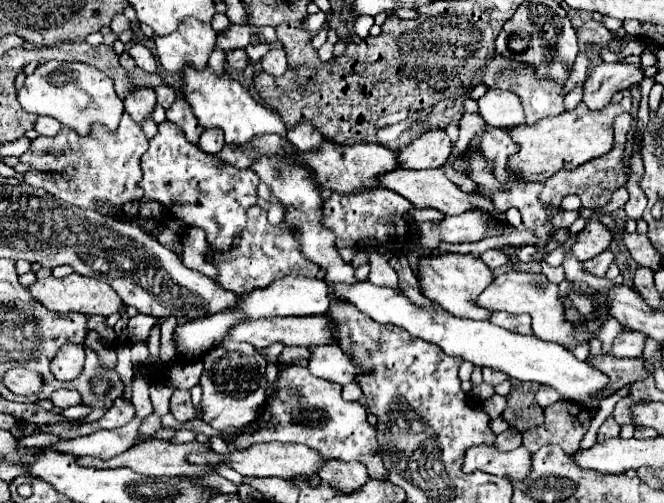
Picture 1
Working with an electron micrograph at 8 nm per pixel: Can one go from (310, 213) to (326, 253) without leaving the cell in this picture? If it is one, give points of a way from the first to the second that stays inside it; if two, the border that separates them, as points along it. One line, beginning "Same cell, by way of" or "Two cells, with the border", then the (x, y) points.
Same cell, by way of (318, 239)

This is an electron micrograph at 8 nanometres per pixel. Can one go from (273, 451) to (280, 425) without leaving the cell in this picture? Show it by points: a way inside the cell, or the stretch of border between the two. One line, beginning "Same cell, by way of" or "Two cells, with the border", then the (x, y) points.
Two cells, with the border (231, 449), (241, 450), (248, 448), (249, 445), (260, 442), (301, 444), (311, 448), (326, 462)

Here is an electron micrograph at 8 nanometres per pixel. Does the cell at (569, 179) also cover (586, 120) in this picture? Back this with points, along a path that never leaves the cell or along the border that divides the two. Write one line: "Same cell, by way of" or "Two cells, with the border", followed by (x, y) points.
Two cells, with the border (543, 183), (546, 183), (559, 171), (564, 171), (565, 169), (574, 170), (574, 168), (579, 168), (582, 164), (605, 154)

